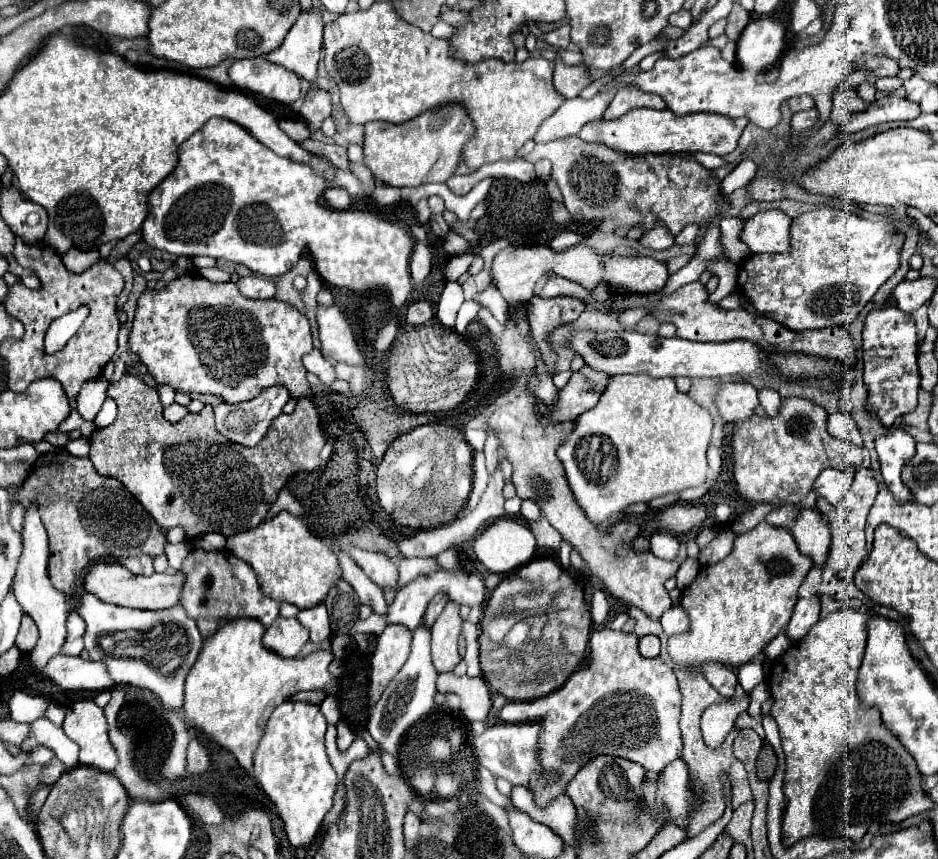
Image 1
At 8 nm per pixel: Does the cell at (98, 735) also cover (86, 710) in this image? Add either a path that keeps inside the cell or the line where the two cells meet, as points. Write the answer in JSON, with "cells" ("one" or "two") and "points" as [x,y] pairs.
{"cells":"one","points":[[85,724]]}

